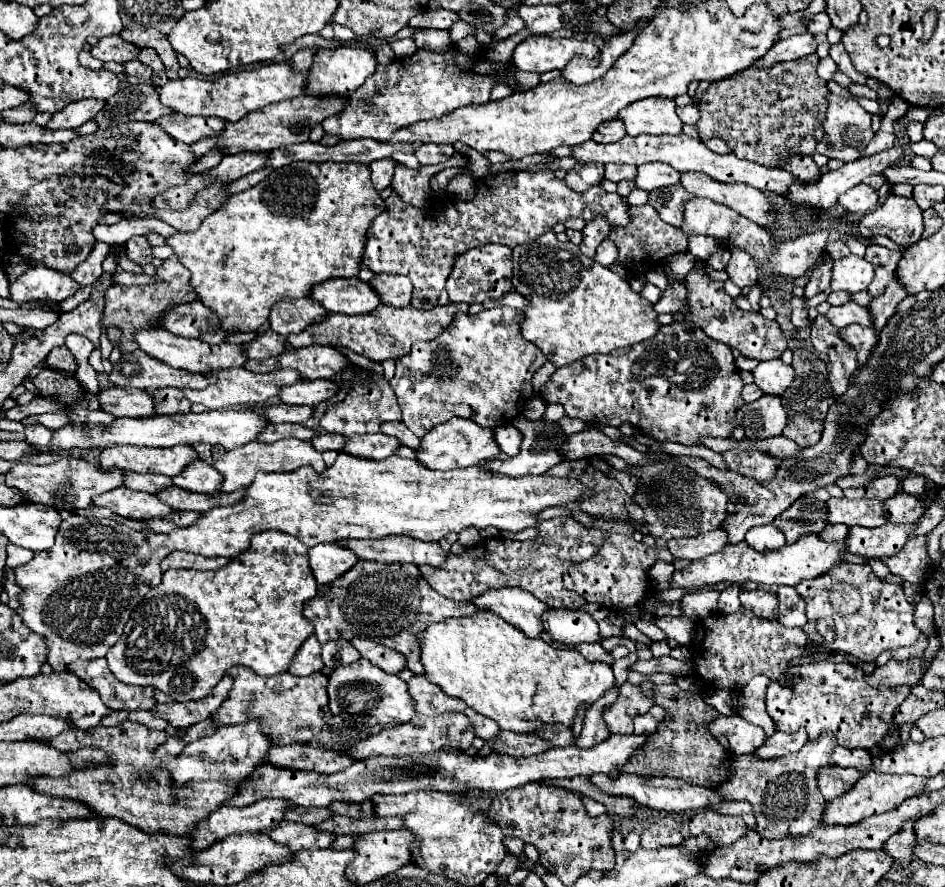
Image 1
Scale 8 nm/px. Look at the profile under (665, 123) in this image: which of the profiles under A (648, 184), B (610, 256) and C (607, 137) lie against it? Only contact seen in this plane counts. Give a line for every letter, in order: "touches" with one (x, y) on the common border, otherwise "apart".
A: apart
B: apart
C: touches (623, 124)

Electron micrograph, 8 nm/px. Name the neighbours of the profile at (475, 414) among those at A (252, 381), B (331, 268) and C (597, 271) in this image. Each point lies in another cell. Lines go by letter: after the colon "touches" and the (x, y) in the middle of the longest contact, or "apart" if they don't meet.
A: apart
B: apart
C: touches (528, 339)

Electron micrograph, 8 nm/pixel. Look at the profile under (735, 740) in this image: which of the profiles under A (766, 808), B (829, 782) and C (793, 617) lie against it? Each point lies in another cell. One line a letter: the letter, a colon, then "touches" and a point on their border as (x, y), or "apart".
A: touches (742, 754)
B: apart
C: apart

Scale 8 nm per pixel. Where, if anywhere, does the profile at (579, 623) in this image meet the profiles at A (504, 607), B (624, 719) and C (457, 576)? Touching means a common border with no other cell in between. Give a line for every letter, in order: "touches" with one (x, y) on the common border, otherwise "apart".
A: touches (540, 619)
B: apart
C: touches (564, 608)

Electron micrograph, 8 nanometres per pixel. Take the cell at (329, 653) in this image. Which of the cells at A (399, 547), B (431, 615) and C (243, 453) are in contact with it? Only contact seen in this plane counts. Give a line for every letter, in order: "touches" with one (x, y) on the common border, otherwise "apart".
A: apart
B: touches (336, 639)
C: apart

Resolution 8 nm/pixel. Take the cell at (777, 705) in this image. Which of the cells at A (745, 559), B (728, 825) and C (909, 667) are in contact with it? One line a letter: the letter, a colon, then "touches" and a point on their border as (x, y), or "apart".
A: apart
B: apart
C: touches (884, 686)

